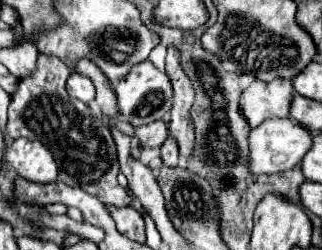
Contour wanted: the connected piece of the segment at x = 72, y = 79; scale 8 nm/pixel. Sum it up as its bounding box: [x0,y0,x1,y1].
[67,73,95,103]

